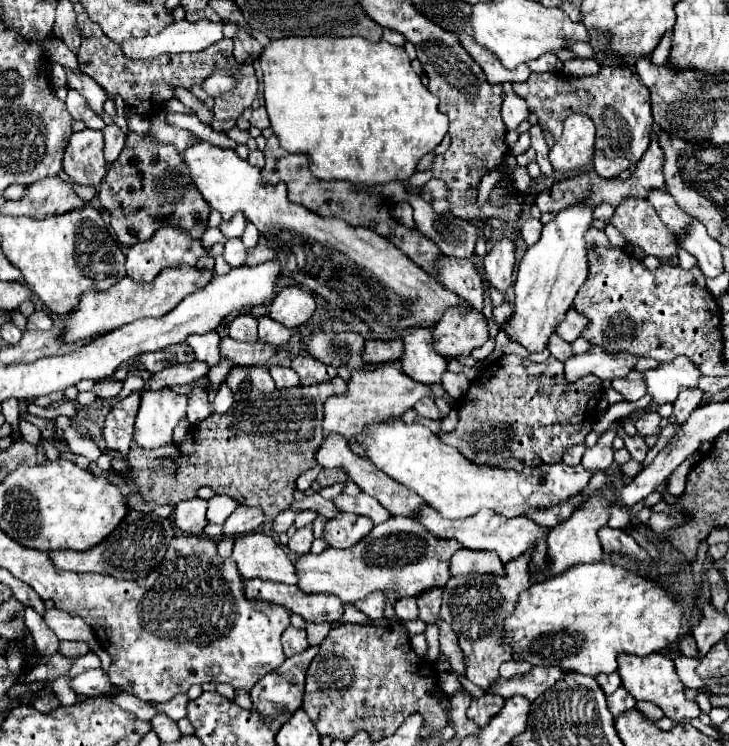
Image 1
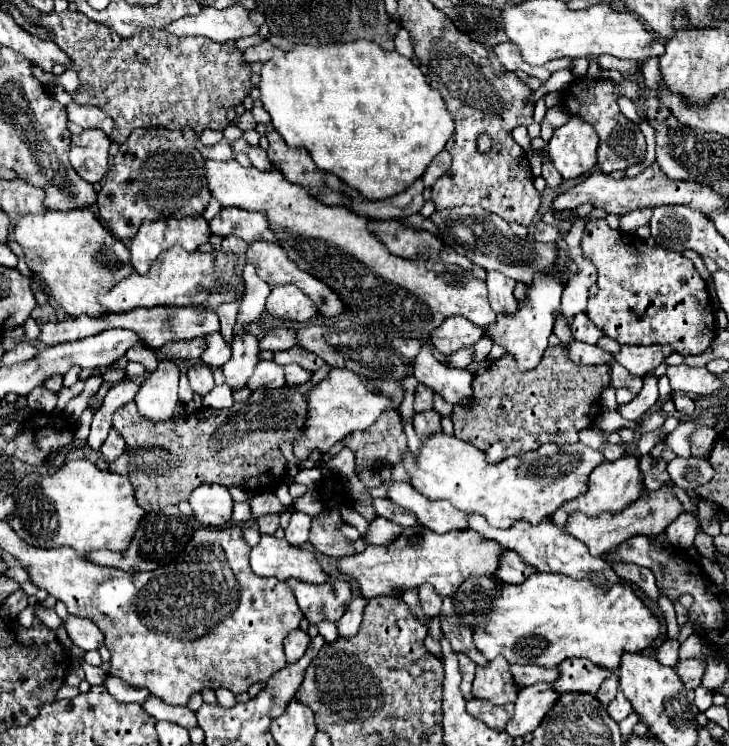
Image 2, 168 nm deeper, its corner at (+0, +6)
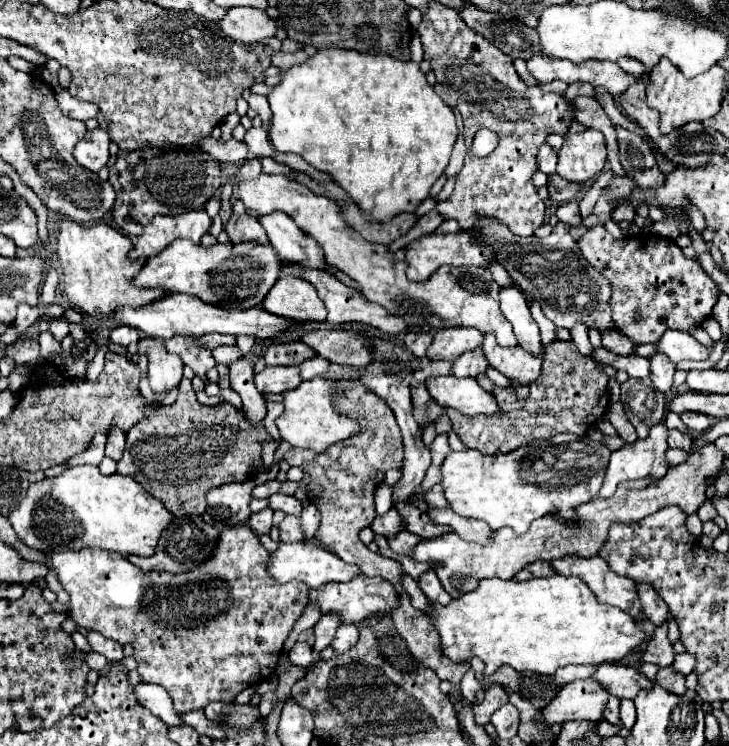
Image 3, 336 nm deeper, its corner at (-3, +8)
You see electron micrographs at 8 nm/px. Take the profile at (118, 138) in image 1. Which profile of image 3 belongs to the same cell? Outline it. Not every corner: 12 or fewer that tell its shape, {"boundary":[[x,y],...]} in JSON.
{"boundary":[[59,91],[59,109],[79,121],[97,117],[99,107]]}

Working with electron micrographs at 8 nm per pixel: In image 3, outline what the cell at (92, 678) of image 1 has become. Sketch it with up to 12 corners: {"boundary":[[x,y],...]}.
{"boundary":[[141,683],[135,695],[169,727],[183,725],[163,687]]}

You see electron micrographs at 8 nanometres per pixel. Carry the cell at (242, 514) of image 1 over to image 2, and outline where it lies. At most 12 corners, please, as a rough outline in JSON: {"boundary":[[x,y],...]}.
{"boundary":[[274,493],[250,499],[252,519],[268,513],[282,513],[286,507]]}

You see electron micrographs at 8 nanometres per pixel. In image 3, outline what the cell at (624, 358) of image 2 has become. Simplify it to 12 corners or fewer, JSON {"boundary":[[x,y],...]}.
{"boundary":[[665,331],[659,353],[673,363],[703,361],[711,355],[695,337]]}

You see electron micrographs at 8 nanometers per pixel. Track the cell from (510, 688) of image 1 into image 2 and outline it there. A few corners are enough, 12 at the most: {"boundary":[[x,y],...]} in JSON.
{"boundary":[[590,661],[560,667],[554,689],[596,693],[610,675]]}

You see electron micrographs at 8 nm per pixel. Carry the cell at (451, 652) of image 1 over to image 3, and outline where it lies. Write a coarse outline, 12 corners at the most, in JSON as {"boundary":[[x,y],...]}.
{"boundary":[[473,669],[463,677],[461,691],[469,705],[483,699],[485,691]]}

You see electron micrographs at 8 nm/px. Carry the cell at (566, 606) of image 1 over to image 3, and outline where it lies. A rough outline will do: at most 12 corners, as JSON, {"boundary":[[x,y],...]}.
{"boundary":[[563,575],[481,579],[423,613],[451,661],[553,675],[639,625]]}

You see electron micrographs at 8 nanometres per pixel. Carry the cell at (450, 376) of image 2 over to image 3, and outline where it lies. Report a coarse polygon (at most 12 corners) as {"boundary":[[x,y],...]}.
{"boundary":[[431,377],[427,389],[463,415],[499,413],[471,377]]}

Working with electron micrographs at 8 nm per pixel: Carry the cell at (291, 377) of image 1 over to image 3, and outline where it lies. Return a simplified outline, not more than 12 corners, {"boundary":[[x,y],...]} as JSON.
{"boundary":[[321,355],[299,365],[303,379],[319,377],[331,363]]}

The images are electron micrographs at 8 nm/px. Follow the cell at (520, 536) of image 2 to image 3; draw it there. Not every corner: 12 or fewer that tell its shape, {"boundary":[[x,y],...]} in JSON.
{"boundary":[[599,555],[551,561],[583,579],[599,603],[645,619],[635,581],[615,575]]}

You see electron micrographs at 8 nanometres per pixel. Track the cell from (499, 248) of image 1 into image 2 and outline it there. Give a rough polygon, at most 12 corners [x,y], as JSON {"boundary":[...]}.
{"boundary":[[488,271],[486,285],[496,313],[514,313],[516,281]]}

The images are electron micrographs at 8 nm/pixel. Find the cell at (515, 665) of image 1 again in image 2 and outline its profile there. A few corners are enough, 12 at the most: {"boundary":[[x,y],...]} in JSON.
{"boundary":[[510,665],[516,685],[552,683],[558,669],[538,665]]}

